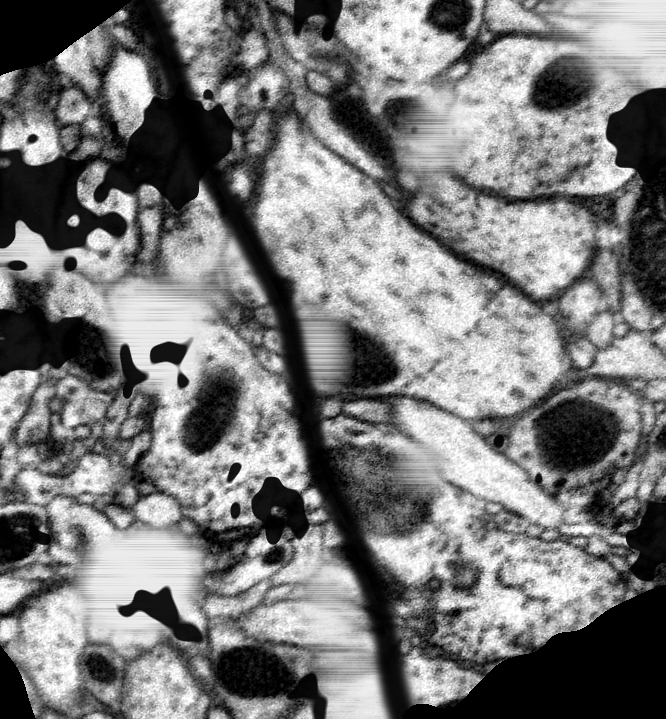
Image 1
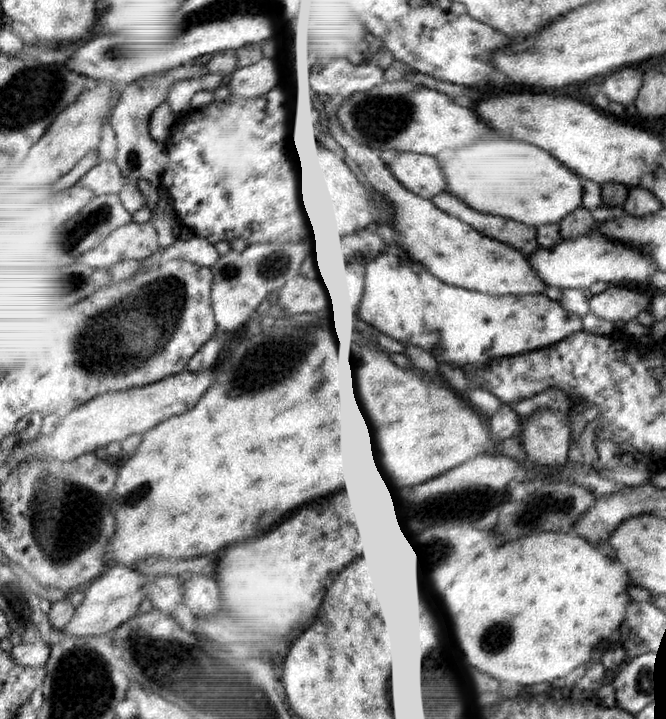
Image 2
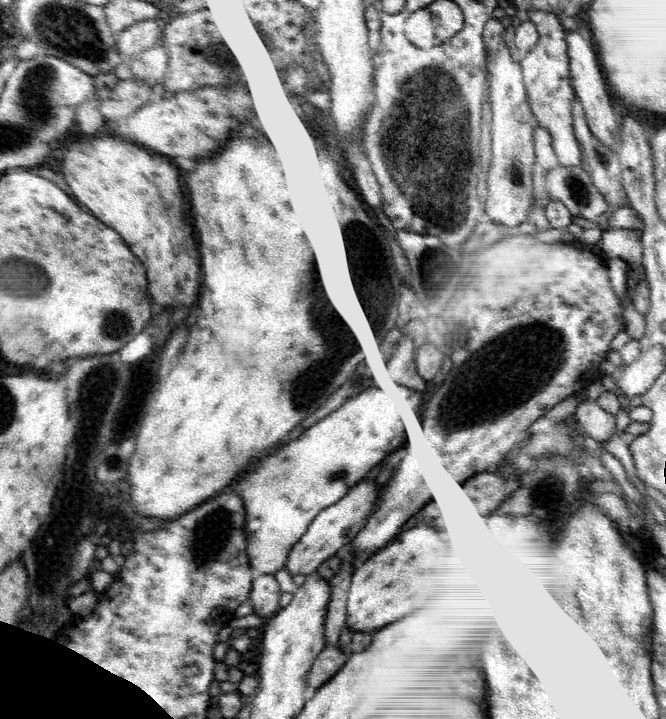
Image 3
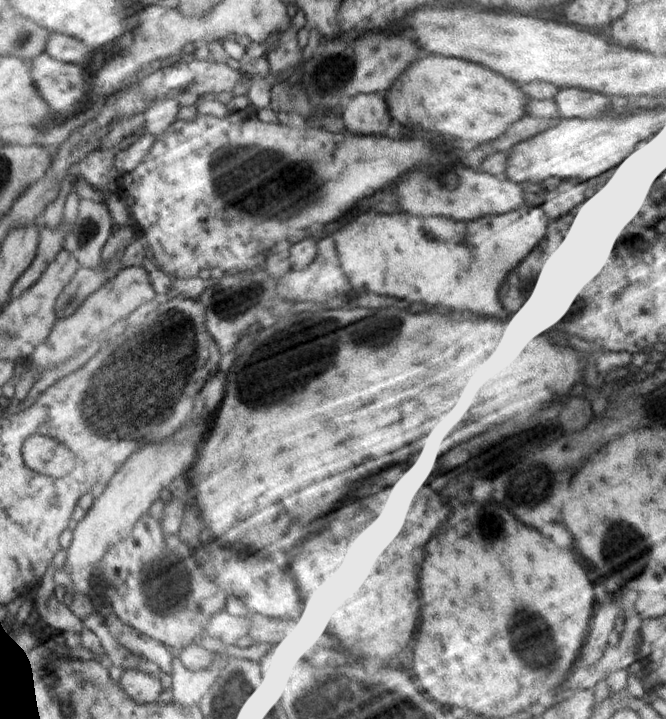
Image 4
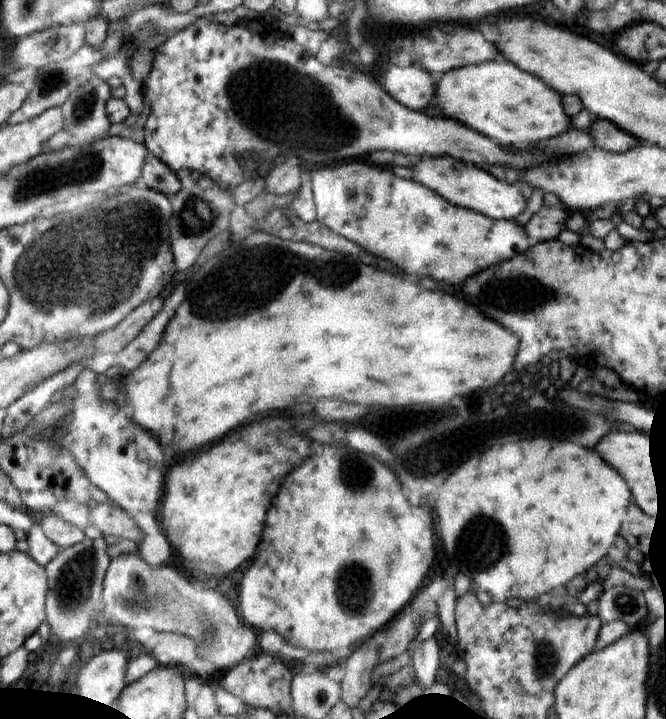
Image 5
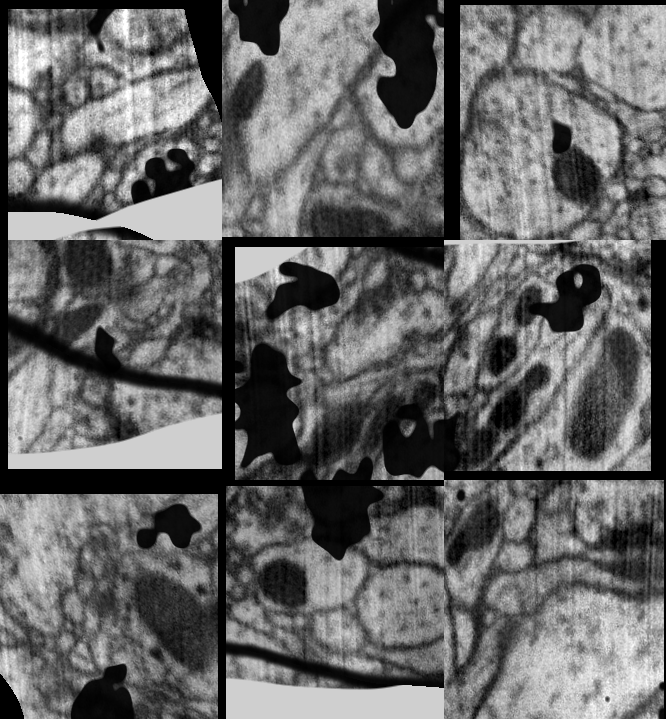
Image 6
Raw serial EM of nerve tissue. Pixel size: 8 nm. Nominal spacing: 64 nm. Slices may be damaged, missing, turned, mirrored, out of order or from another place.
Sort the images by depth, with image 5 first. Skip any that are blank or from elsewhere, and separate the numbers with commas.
5, 3, 4, 1, 2, 6

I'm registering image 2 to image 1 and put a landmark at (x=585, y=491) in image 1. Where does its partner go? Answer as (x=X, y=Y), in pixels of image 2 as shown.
(x=11, y=504)

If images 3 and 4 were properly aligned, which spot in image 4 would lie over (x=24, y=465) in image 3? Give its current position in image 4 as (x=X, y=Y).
(x=629, y=476)

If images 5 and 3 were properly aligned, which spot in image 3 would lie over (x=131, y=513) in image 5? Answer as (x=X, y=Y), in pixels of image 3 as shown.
(x=135, y=109)

